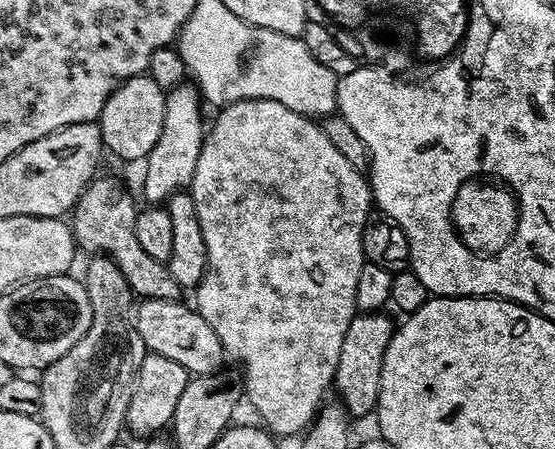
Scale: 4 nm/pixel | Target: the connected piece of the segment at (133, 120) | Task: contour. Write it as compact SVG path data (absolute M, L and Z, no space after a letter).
M148 75L127 79L103 103L103 111L99 118L101 126L101 143L121 161L144 162L145 156L155 147L159 135L163 131L163 115L165 114L166 90L155 83Z

